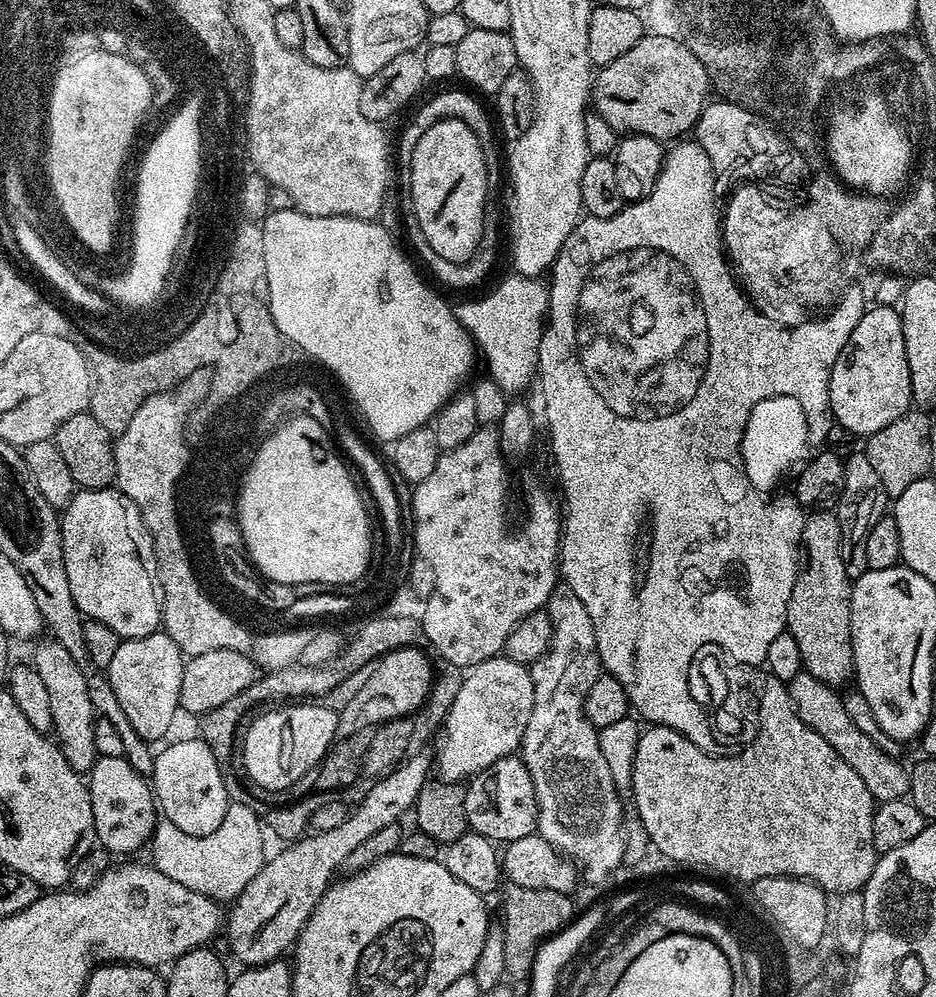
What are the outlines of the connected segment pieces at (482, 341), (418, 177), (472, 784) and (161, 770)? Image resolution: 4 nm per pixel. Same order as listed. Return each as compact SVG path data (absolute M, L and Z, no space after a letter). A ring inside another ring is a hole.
M511 274L493 292L485 294L481 300L468 300L461 308L455 309L458 322L470 335L476 345L479 355L488 359L491 379L498 382L500 389L506 394L520 392L528 383L535 381L540 366L540 343L544 326L548 318L549 285L543 279L535 276Z
M439 120L418 138L418 146L414 146L411 160L407 161L408 180L412 183L412 213L411 215L422 226L422 234L426 234L426 242L438 258L446 262L464 264L471 256L481 251L480 239L484 236L484 207L488 204L490 189L488 186L488 171L482 154L482 146L461 120Z
M519 755L498 758L498 762L486 766L486 770L482 770L467 781L464 793L466 818L471 831L482 834L493 842L526 838L537 831L538 806L534 794L534 782L530 782L530 770L526 770Z
M201 738L165 743L162 748L161 752L155 753L156 761L150 783L163 819L182 830L184 836L217 835L229 819L230 799L229 785L222 776L213 751Z

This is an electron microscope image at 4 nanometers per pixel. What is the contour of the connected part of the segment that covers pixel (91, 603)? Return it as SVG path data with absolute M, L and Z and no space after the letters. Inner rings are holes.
M111 487L77 491L60 516L62 550L70 594L85 618L106 622L123 639L149 636L162 624L162 600L154 576L136 553L136 540L128 525L129 505Z

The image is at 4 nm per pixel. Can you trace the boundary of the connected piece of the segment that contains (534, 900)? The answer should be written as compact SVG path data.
M508 884L504 892L504 942L506 946L505 977L509 981L527 981L534 966L534 958L538 954L540 945L549 940L572 923L578 908L572 905L573 897L558 890L530 890L526 886Z

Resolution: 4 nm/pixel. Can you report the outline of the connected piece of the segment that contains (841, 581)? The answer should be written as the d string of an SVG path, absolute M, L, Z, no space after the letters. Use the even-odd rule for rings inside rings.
M816 510L805 519L800 535L802 559L798 565L794 590L790 594L790 602L786 606L786 631L798 642L798 650L802 653L803 671L814 674L818 682L839 689L853 679L854 650L850 634L850 602L852 601L852 582L846 574L842 562L842 526L838 526L835 511Z

